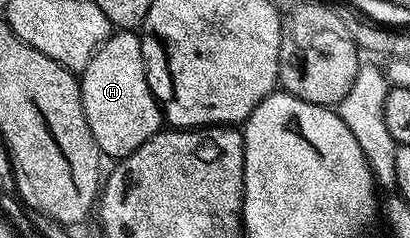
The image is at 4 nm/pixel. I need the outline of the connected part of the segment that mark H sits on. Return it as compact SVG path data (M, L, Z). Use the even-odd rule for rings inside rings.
M134 31L111 32L110 38L98 48L80 75L84 115L98 148L107 158L121 159L132 155L164 125L164 109L150 90L146 57L137 36L139 34Z

